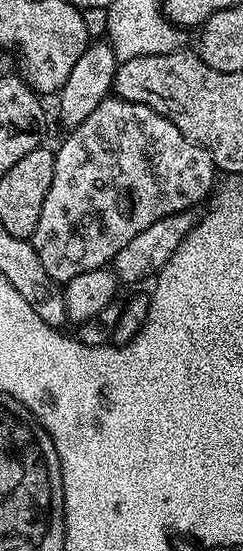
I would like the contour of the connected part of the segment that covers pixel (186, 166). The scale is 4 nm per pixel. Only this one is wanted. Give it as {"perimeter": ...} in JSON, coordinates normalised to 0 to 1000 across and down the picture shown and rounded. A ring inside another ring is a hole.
{"perimeter":[[[469,171],[453,172],[444,181],[407,185],[407,192],[391,192],[383,205],[362,211],[358,221],[296,234],[272,247],[284,249],[255,258],[251,270],[243,267],[230,270],[226,323],[210,323],[210,345],[193,345],[193,359],[177,367],[177,388],[160,388],[160,410],[144,410],[144,425],[128,432],[144,461],[160,461],[160,475],[177,475],[193,497],[210,497],[210,505],[226,505],[243,512],[309,505],[358,490],[436,485],[465,474],[473,461],[490,461],[490,454],[506,454],[506,446],[523,446],[523,439],[539,439],[539,432],[556,432],[556,425],[605,417],[605,410],[621,410],[621,403],[654,403],[654,396],[704,388],[778,385],[827,361],[840,365],[881,347],[885,303],[868,279],[835,265],[761,250],[737,240],[733,230],[691,220],[671,207],[613,198],[601,191],[576,191],[572,185],[514,183]]]}

